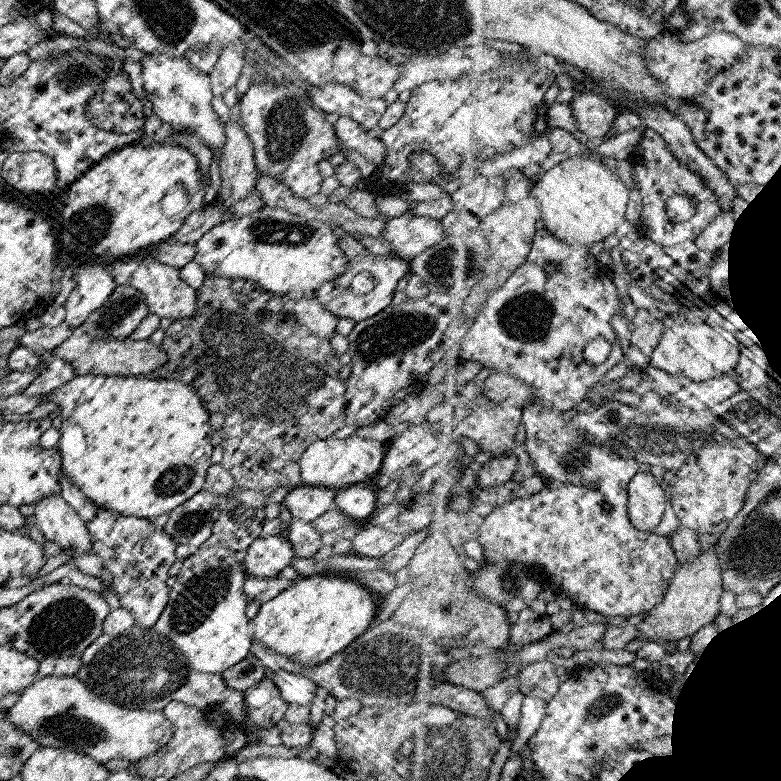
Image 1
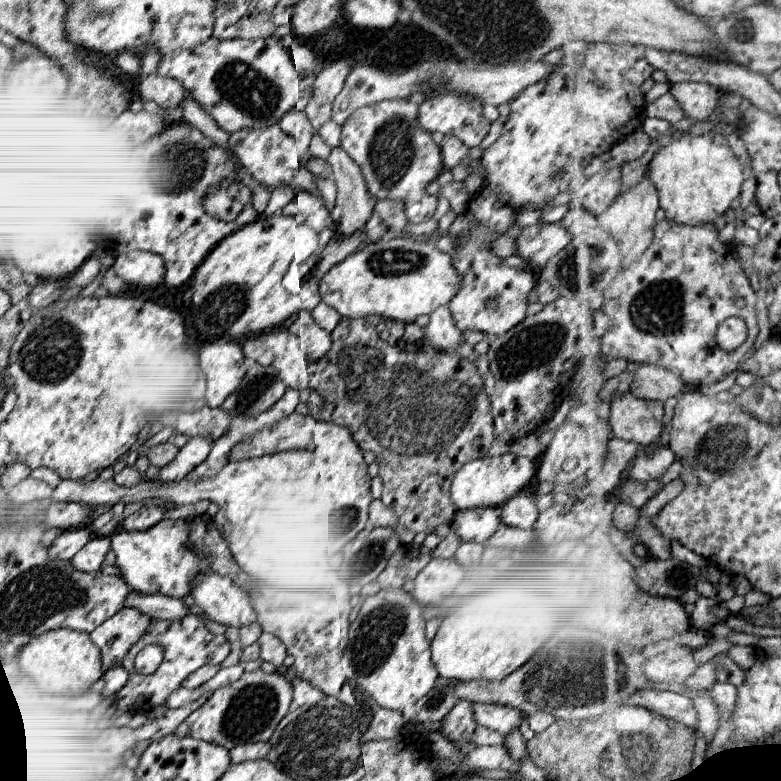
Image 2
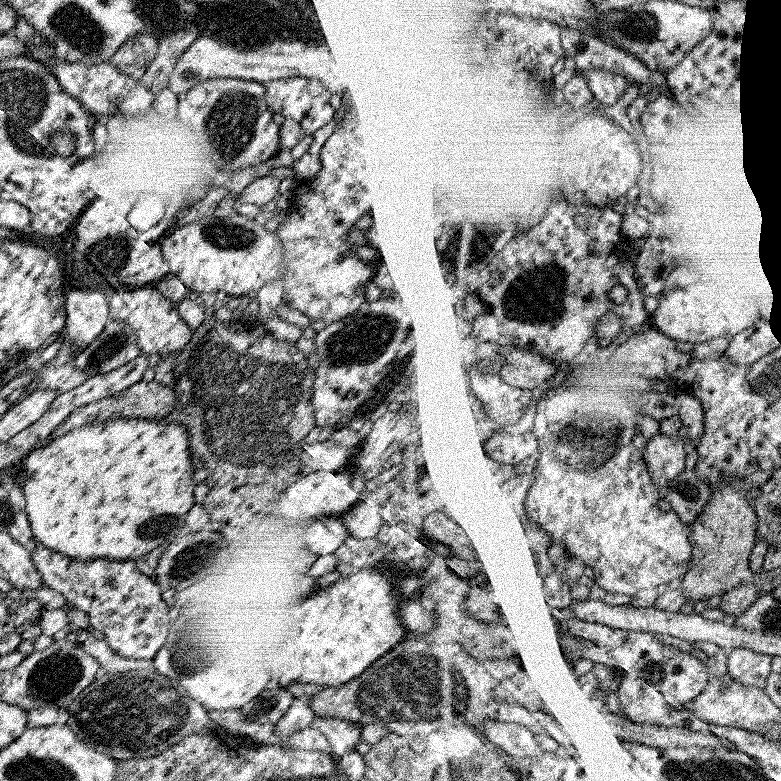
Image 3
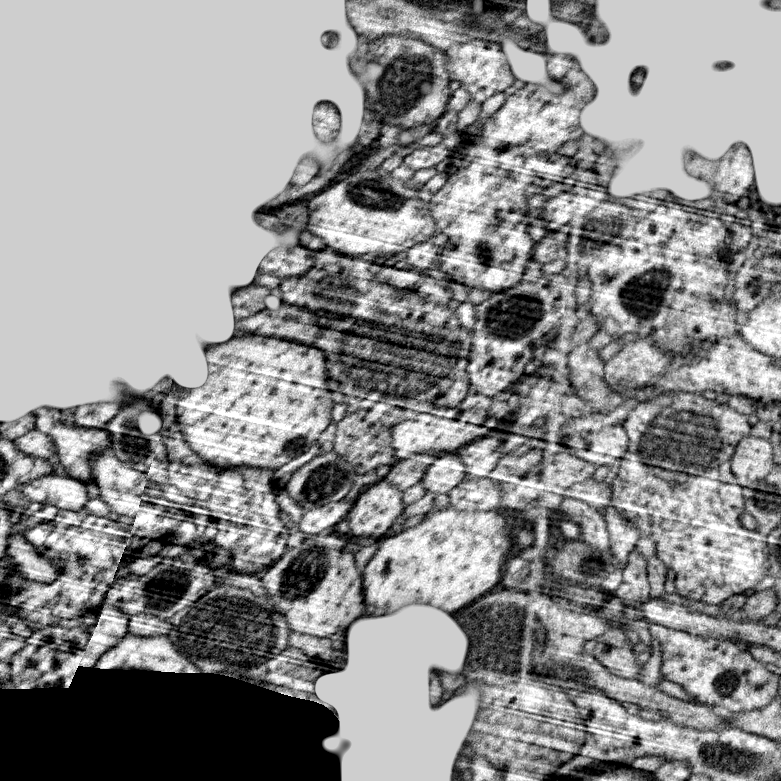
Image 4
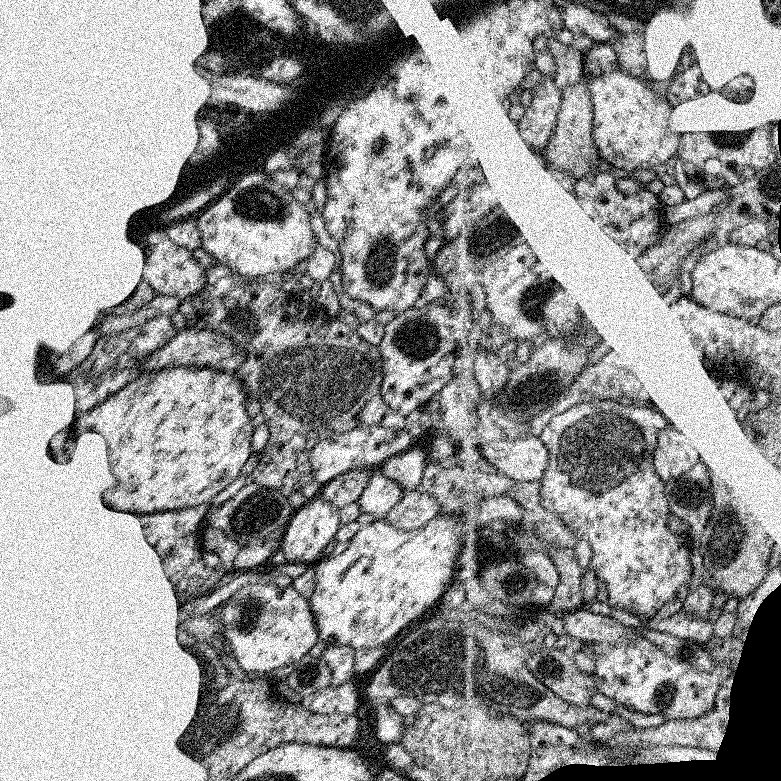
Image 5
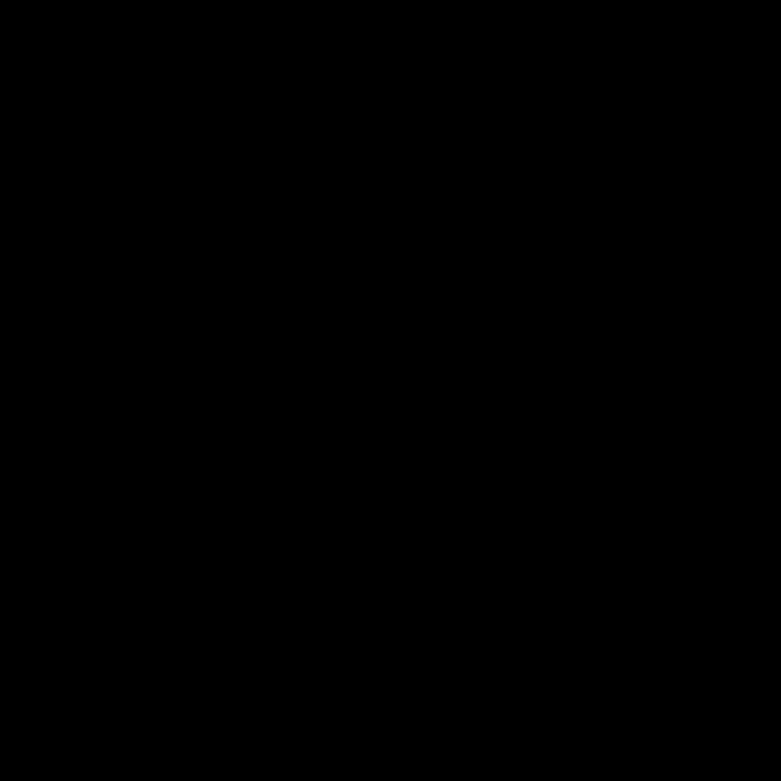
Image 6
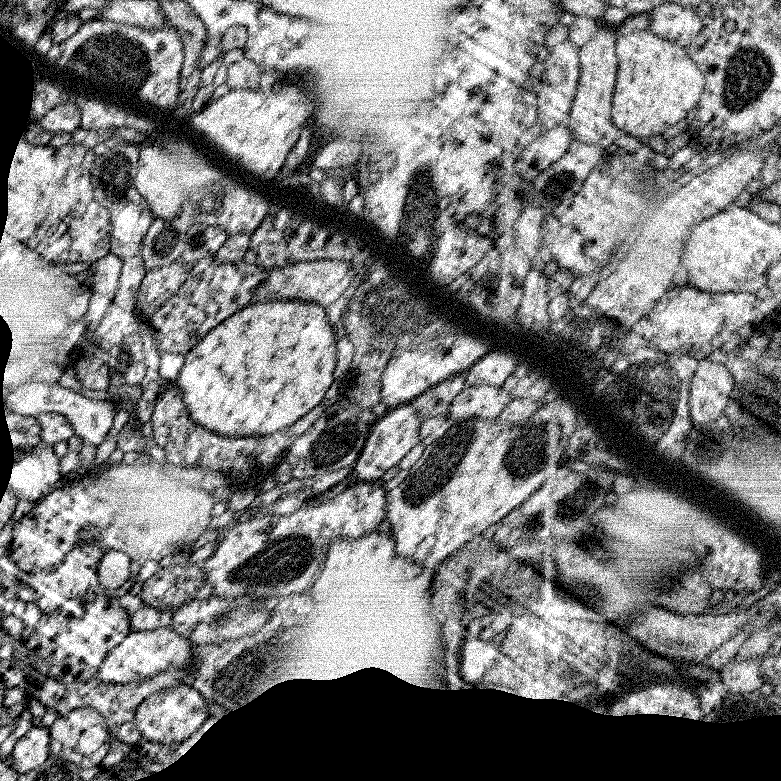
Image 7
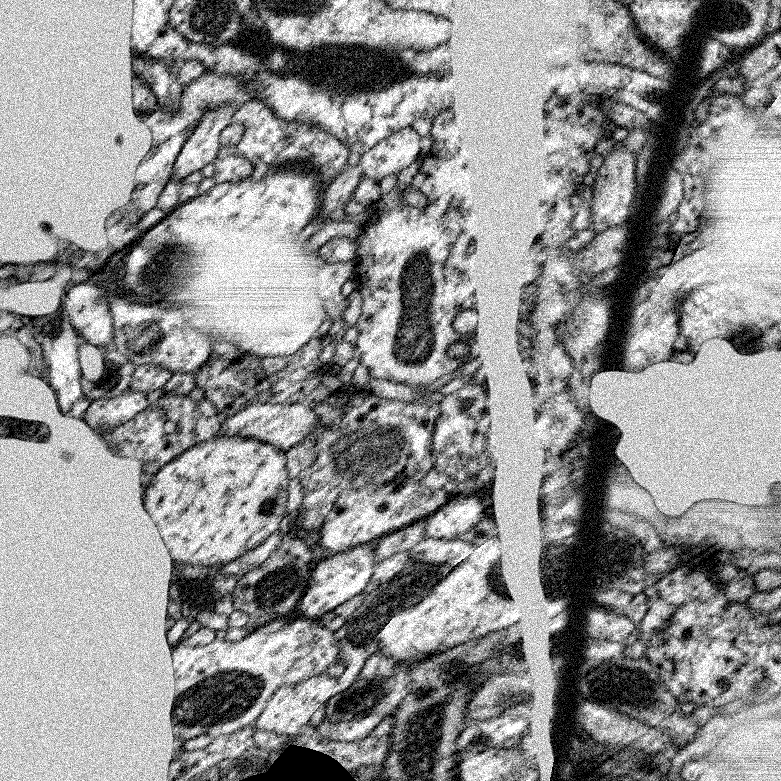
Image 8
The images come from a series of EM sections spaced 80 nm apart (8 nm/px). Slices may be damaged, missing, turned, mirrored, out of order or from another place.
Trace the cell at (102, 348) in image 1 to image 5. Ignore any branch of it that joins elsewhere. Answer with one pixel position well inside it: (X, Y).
(191, 348)

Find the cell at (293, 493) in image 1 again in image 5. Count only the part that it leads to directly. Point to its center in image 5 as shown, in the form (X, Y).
(380, 493)

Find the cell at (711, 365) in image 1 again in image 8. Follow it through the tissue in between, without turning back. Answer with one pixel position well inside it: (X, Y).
(737, 322)

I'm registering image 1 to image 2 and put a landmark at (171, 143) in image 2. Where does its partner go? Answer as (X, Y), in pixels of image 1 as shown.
(72, 51)

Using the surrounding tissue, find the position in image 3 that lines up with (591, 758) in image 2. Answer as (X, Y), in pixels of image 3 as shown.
(420, 775)

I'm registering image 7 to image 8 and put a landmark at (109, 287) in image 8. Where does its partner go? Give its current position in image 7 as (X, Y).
(172, 145)

